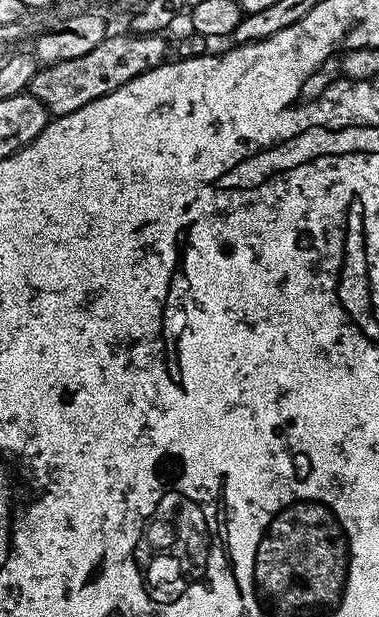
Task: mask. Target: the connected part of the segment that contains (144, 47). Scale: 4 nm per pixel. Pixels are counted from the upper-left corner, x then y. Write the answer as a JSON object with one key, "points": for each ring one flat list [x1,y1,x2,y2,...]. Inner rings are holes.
{"points":[[158,33,130,35,108,34,101,42,101,46,97,46,97,50,89,50,89,54,81,58,40,67,31,80,29,95,37,98,37,102,41,102,41,106,45,106,52,117,73,114,73,110,89,106,89,102,117,90,125,82,155,69,166,61,167,44,162,35]]}

